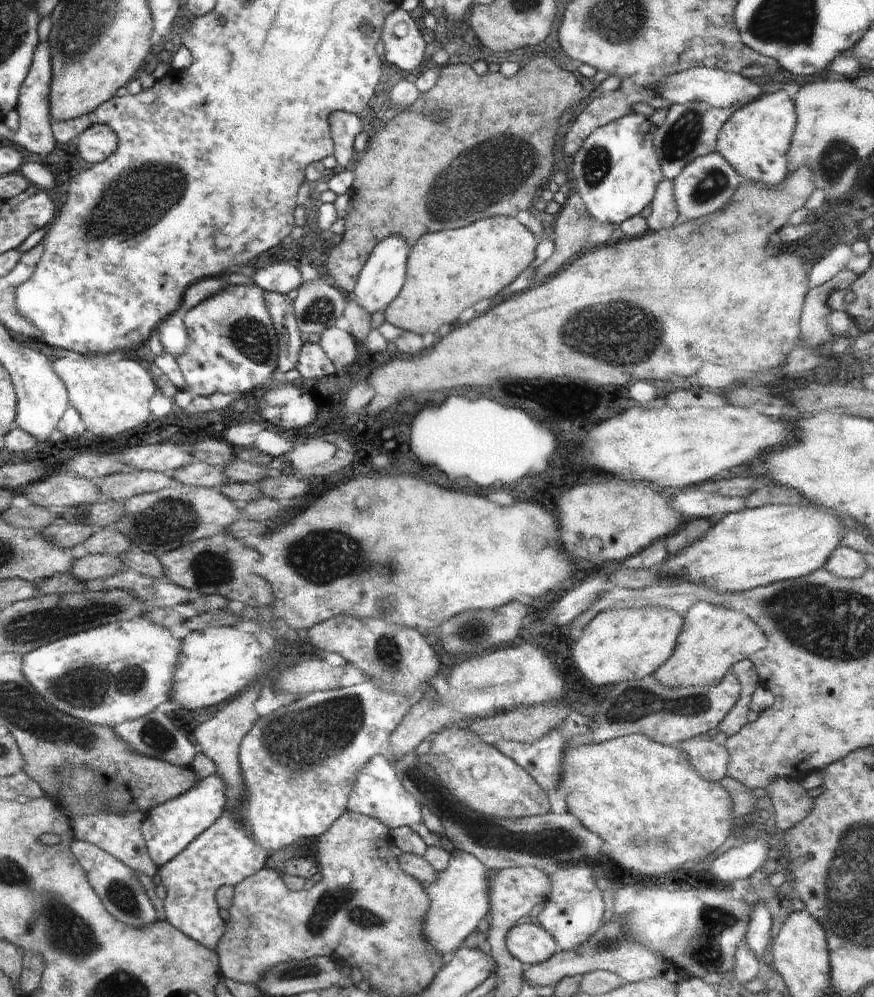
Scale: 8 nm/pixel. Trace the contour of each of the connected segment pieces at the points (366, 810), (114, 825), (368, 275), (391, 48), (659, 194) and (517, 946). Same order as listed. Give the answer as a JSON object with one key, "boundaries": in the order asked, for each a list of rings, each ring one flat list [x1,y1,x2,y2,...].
{"boundaries":[[[385,754,374,755,361,769,357,771,357,780,353,783,353,789,348,797,348,810,353,813,362,813,376,817,388,826,397,828,408,826,414,833,418,833,427,846,442,846,449,853,454,851,454,844,445,836,434,834,422,820,419,802,402,786,402,782,396,776]],[[140,811,131,813,96,813,92,816,70,818,72,830,76,840,88,841,98,848,106,849,112,856,117,856,124,864,130,865,136,872,142,872,146,876,156,876,159,872,154,861,149,857,144,837,141,833,141,824,146,814]],[[390,235,382,239,373,251,369,259,365,262,364,270,358,274,356,290,352,292,351,297,357,300,357,303,365,308,370,314,386,310,387,306,394,300,400,290,402,290,405,281,405,270,407,258,409,257,411,245,400,235]],[[396,8,391,12,381,38,385,46,385,64,394,64,406,72,412,72,422,64,428,38,420,33,408,11]],[[665,178,658,184,651,206,652,213,646,219,649,230,666,230,678,223,679,210,675,201,673,181]],[[534,923,514,925,507,932,506,946,526,966,547,961,558,951,552,934]]]}

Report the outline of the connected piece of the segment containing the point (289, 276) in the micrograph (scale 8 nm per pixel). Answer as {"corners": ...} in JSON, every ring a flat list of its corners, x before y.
{"corners":[[273,261,254,266,255,272,251,275,254,283,267,293,287,294,296,286,302,284,299,270,286,261]]}

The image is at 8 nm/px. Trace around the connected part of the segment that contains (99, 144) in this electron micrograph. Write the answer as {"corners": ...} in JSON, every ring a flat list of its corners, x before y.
{"corners":[[96,123,80,134,77,146,78,154,86,162,101,163,109,158,120,146,120,138,109,126]]}

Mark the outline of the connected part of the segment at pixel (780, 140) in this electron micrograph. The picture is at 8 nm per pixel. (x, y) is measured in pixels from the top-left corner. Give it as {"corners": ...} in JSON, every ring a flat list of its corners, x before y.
{"corners":[[770,84,764,93,738,107,720,127,717,150,746,182,773,187,789,173,787,152,797,123,793,100,778,84]]}

